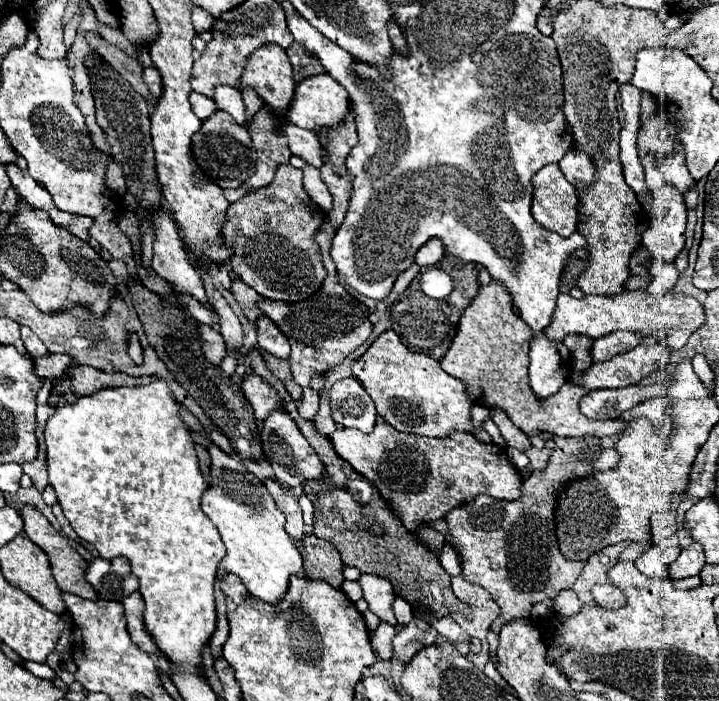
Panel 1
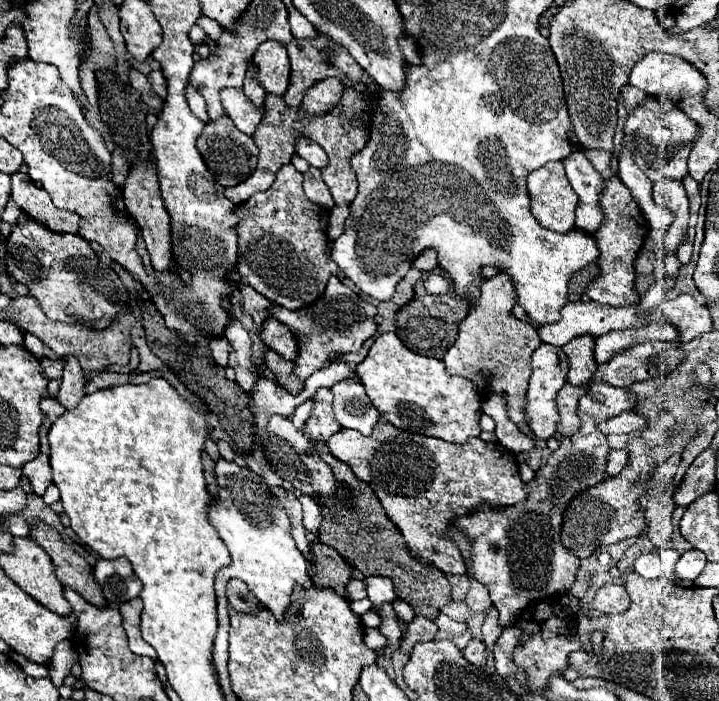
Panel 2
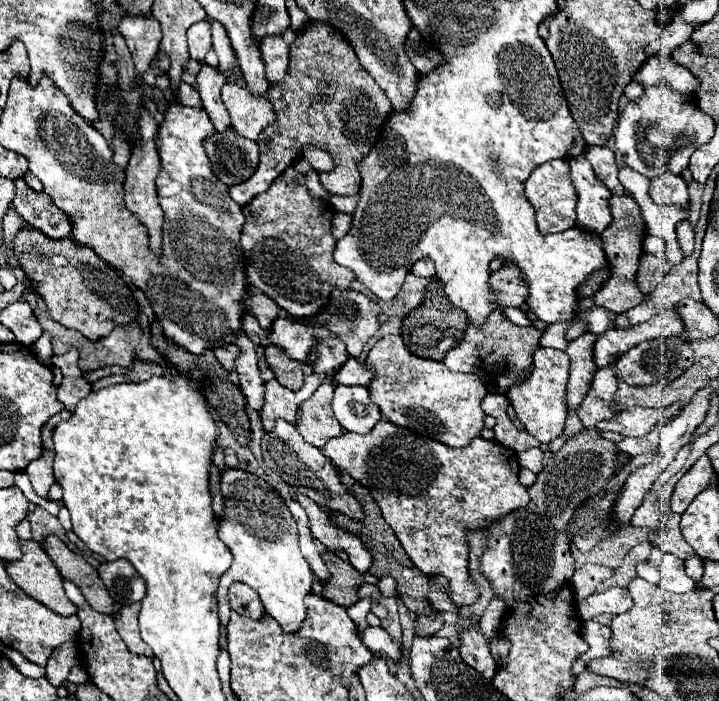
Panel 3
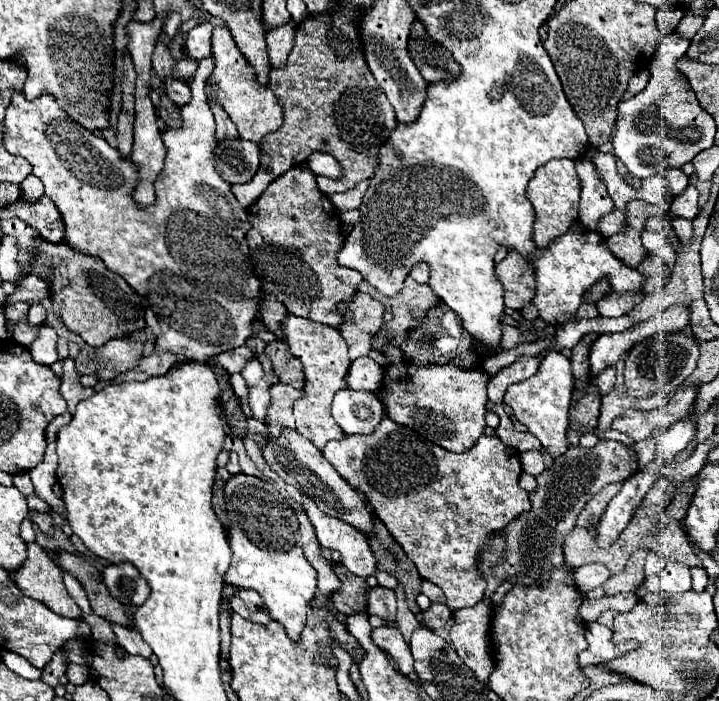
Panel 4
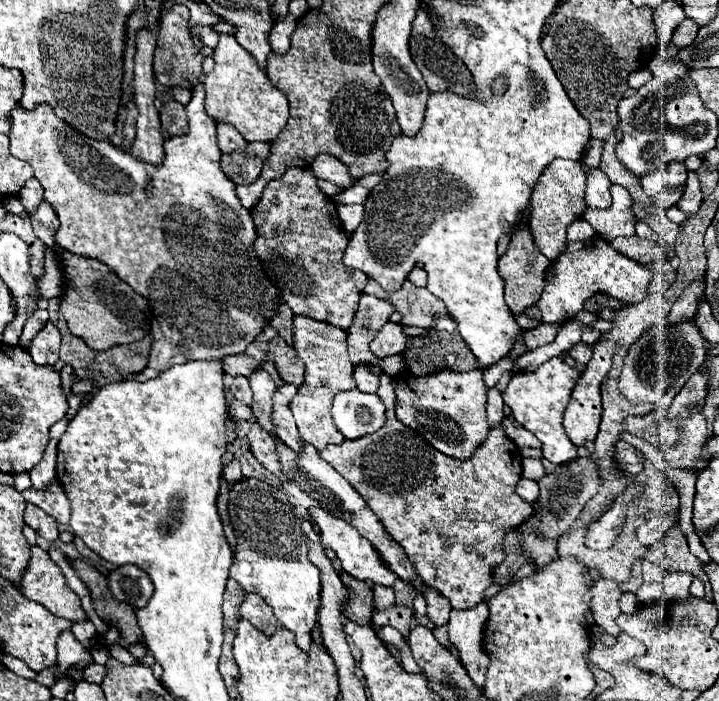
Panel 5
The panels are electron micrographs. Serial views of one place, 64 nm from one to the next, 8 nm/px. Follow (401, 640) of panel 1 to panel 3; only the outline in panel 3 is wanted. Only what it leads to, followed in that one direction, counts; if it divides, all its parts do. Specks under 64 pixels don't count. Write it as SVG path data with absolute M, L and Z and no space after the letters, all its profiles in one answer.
M434 612L434 616L418 616L414 634L416 636L434 636L442 628L442 616L440 612Z

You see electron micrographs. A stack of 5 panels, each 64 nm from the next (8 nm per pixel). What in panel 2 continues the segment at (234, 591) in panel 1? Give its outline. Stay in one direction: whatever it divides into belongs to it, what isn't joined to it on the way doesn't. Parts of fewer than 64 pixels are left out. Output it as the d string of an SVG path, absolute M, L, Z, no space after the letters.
M238 578L228 580L228 584L226 584L226 596L228 596L228 602L238 612L252 612L252 610L256 610L260 606L256 596L252 596L248 586L242 580L238 580Z

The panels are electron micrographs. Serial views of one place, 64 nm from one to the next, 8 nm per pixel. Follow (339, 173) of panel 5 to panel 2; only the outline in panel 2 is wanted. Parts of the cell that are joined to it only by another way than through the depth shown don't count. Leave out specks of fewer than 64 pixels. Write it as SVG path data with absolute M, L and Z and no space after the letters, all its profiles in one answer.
M298 136L294 146L296 146L296 154L302 156L310 166L324 168L328 164L326 152L320 148L320 144L316 144L314 140L310 140L308 136Z

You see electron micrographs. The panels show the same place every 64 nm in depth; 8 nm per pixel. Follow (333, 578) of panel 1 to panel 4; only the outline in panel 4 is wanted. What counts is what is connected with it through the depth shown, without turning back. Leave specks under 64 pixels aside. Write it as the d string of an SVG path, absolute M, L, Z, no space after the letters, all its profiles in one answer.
M332 562L332 570L340 580L340 590L332 592L330 596L332 608L344 616L350 616L356 610L366 608L366 596L364 596L368 590L366 580L344 570L342 562Z

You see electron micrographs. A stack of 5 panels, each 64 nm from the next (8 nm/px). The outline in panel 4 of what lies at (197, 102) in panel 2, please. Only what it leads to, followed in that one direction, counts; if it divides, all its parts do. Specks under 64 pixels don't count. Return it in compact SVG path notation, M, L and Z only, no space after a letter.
M164 80L164 92L176 106L190 104L190 100L192 100L190 86L184 82L178 82L178 80Z

